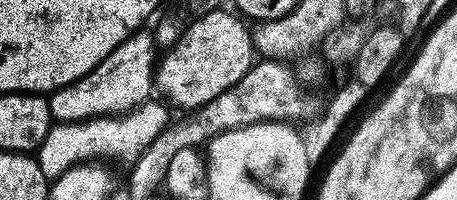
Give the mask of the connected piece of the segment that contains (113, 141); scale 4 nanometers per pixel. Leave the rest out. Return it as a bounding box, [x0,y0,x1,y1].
[36,98,169,180]

